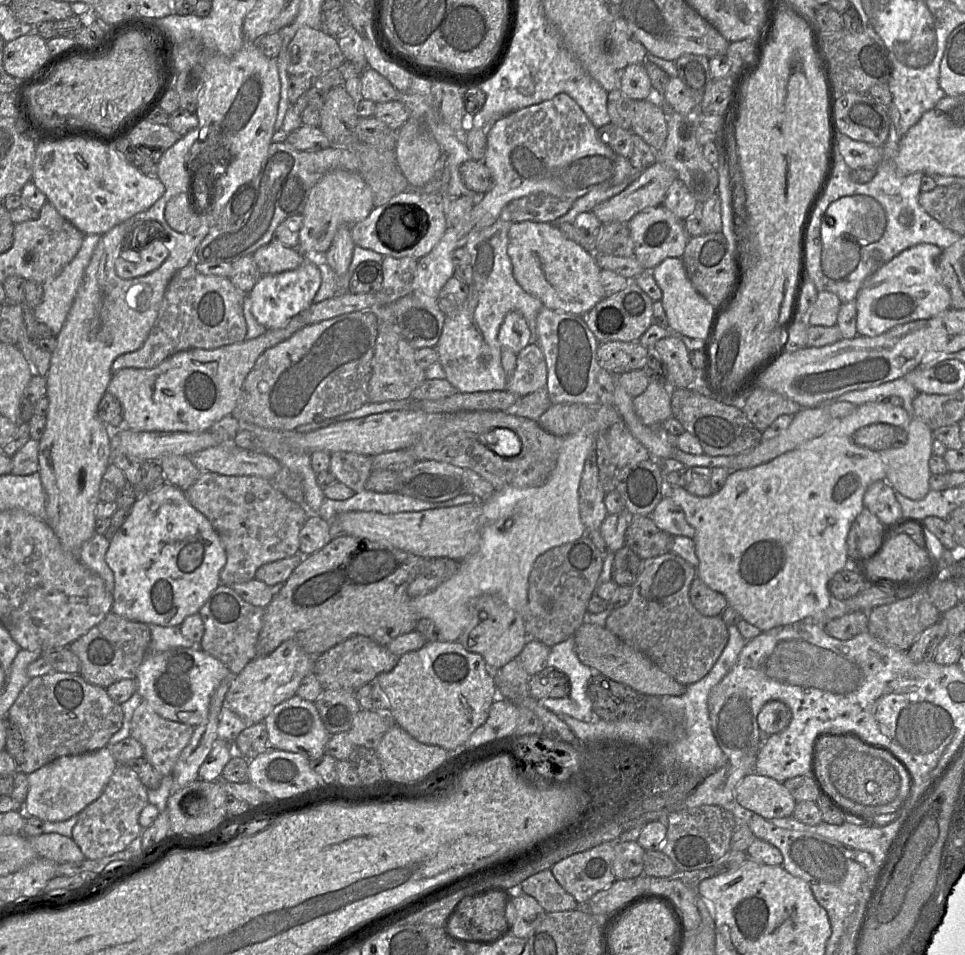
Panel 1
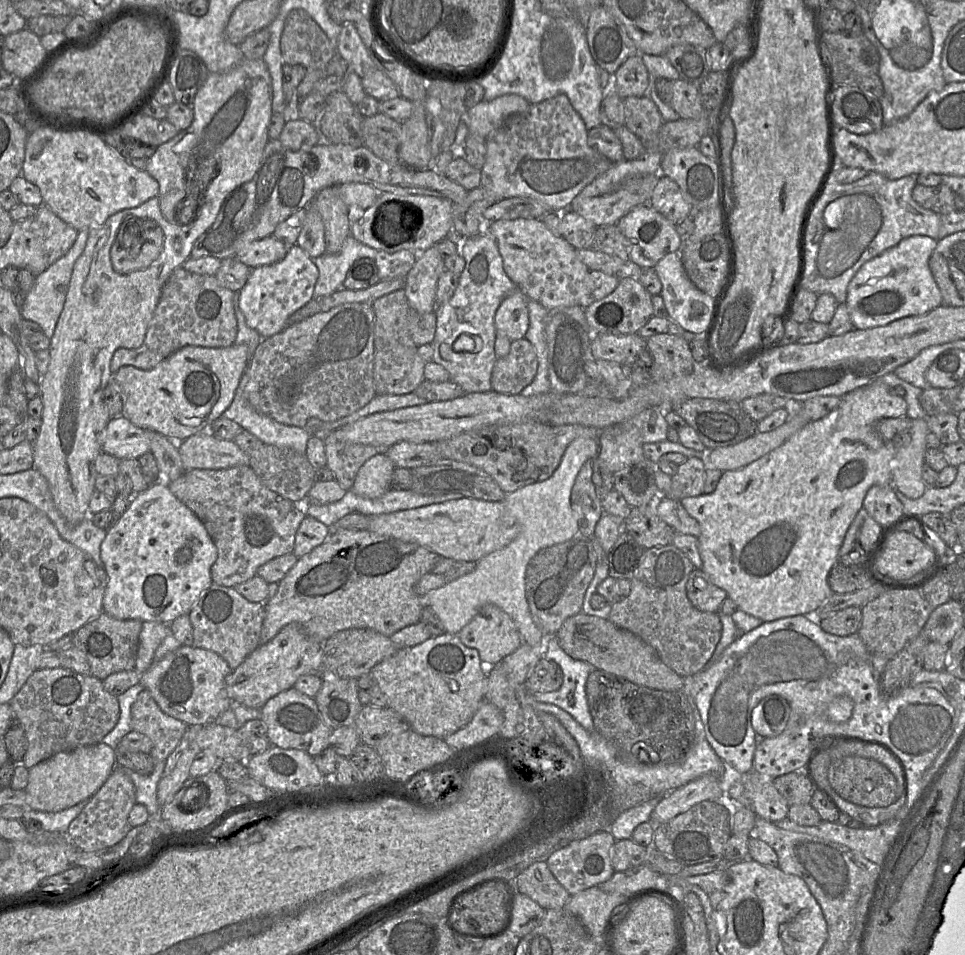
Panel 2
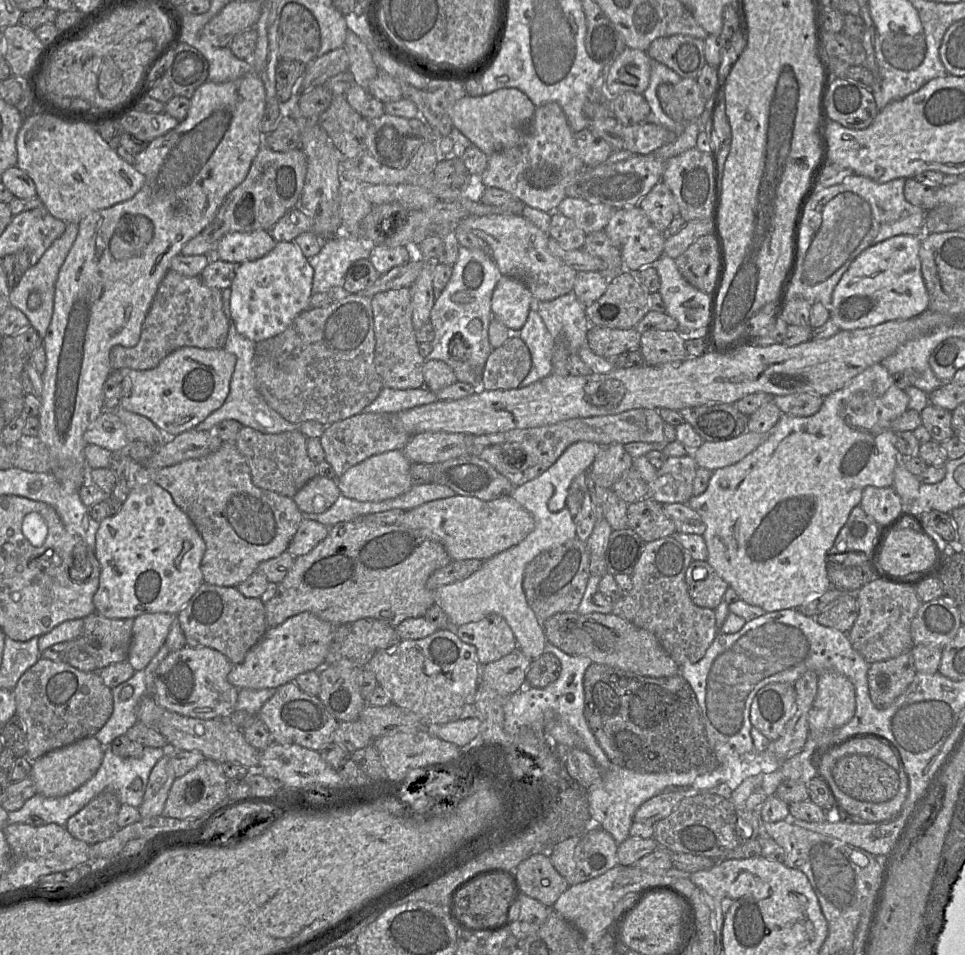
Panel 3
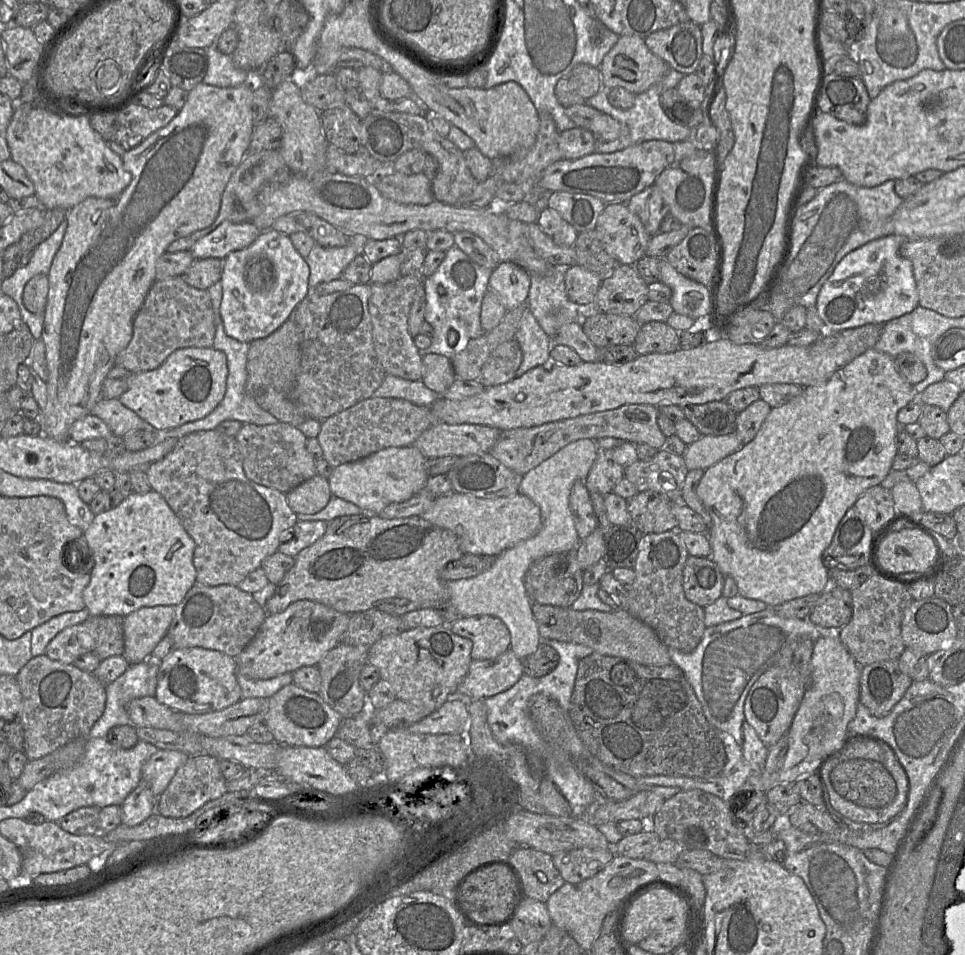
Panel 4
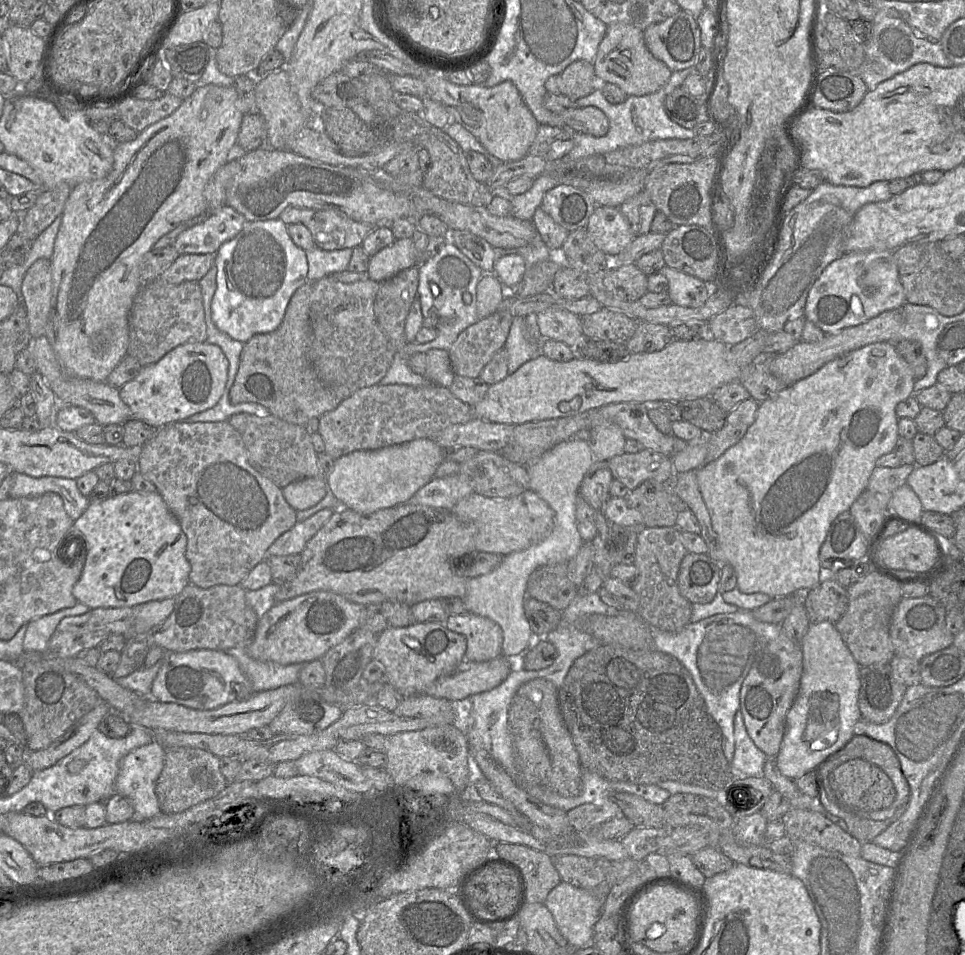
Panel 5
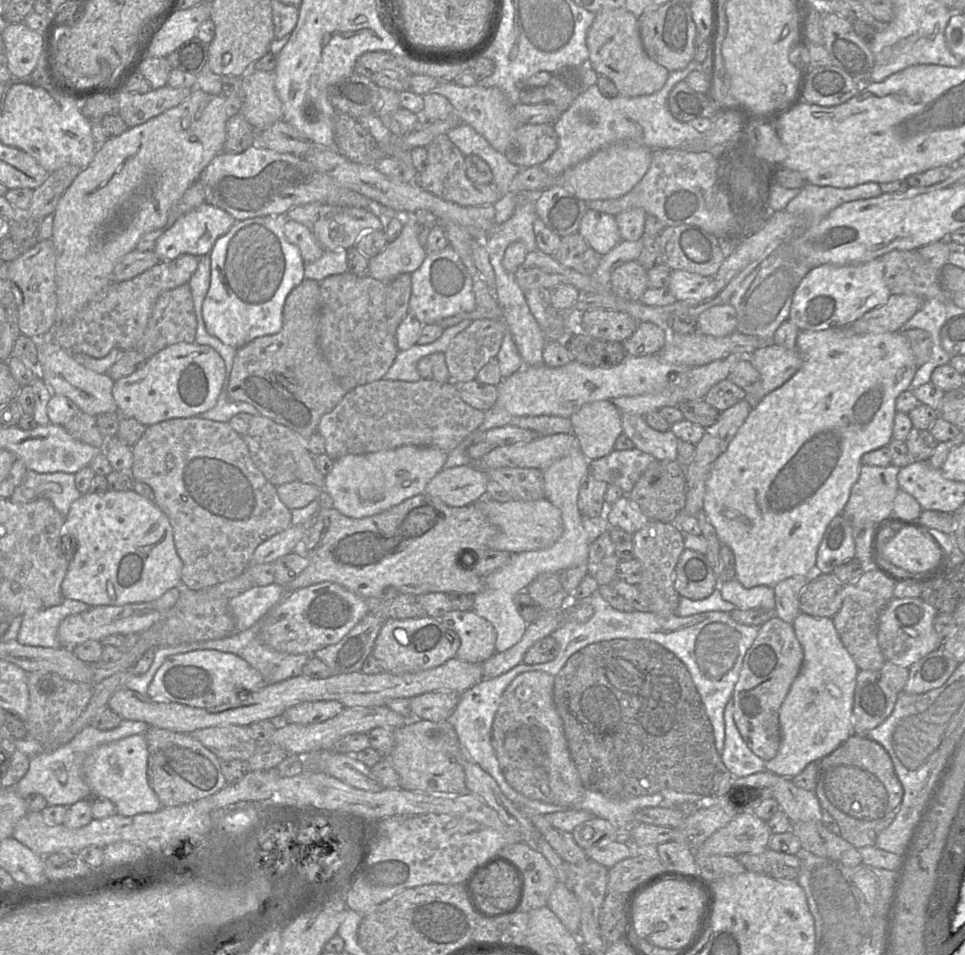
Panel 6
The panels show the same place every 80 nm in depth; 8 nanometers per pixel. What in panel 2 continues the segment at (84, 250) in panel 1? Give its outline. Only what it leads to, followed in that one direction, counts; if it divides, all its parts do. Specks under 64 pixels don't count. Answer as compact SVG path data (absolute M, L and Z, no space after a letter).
M78 230L77 238L70 250L45 271L36 275L33 287L25 293L24 301L19 308L22 318L36 322L41 327L42 333L48 338L51 338L55 331L57 321L65 303L75 261L82 254L86 246L88 230Z

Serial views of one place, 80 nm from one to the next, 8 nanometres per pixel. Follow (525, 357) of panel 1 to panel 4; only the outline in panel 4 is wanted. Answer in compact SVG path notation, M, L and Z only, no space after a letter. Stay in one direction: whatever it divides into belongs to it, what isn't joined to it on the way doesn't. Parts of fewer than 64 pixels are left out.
M513 339L500 344L483 366L481 383L485 388L489 388L513 380L522 363L522 358L522 351L516 340Z

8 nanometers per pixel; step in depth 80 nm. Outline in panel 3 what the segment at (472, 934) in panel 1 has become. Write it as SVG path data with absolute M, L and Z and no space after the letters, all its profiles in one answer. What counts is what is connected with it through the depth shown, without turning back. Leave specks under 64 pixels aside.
M483 872L468 880L453 895L449 906L456 926L465 930L491 930L502 924L513 887L506 872Z

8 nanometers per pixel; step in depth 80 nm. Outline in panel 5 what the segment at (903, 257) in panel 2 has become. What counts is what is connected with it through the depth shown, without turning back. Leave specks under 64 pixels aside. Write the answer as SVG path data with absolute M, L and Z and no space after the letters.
M861 251L845 253L831 262L809 291L804 317L825 334L857 326L879 314L901 309L907 302L892 252Z

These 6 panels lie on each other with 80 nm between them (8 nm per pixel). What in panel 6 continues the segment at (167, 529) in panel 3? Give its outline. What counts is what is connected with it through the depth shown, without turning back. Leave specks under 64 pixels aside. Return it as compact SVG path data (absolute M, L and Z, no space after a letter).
M133 489L82 493L71 504L65 517L64 534L72 535L77 542L76 552L61 585L66 599L82 601L90 606L123 605L155 600L170 588L182 585L182 561L176 551L173 528L168 517L154 501Z

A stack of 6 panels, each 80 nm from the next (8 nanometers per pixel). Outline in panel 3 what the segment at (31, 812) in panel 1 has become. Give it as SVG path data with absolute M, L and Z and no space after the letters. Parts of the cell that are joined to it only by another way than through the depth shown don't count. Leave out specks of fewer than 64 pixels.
M94 736L78 740L70 745L55 749L32 762L30 777L35 783L36 793L45 797L62 797L74 792L91 779L99 769L106 747Z

